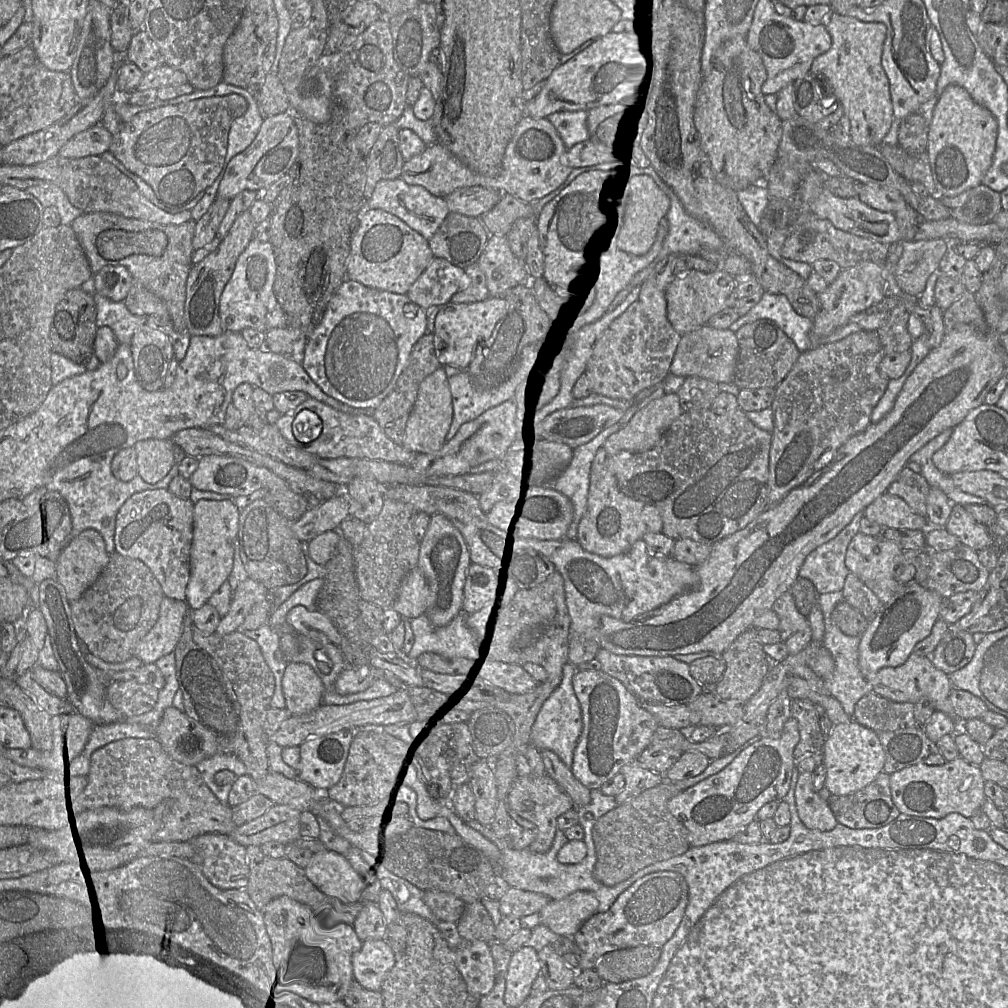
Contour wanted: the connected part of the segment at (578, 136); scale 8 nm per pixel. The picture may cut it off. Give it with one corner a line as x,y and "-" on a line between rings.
561,111
547,117
567,149
589,139
588,111

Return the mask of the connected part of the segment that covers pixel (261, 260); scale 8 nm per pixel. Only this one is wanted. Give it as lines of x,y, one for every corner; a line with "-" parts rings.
252,240
238,257
233,274
226,284
219,303
219,315
224,331
242,331
252,328
266,332
285,327
285,310
274,293
276,258
269,241

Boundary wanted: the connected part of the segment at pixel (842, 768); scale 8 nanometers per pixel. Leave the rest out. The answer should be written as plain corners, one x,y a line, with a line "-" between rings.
854,721
834,726
823,749
825,786
832,795
844,796
863,789
883,771
885,753
875,731

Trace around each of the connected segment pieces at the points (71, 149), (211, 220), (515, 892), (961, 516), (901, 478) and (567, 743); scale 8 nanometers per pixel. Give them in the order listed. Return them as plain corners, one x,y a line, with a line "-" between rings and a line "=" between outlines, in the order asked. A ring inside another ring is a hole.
101,124
78,133
58,151
57,156
83,158
101,156
109,150
113,135
=
216,198
207,212
196,222
192,239
194,250
203,248
215,239
219,226
229,209
230,200
=
511,888
501,899
500,911
502,915
523,918
539,913
550,902
550,899
540,893
=
954,504
945,529
957,537
961,545
967,546
978,552
995,547
993,536
985,527
975,522
965,507
=
904,467
889,486
887,493
900,497
914,513
926,517
926,501
930,488
931,486
921,474
=
596,658
580,664
577,669
570,663
565,664
561,683
544,702
532,727
531,744
539,750
553,751
570,769
573,764
574,750
582,731
581,707
575,695
573,678
577,671
600,671
601,669
601,663

